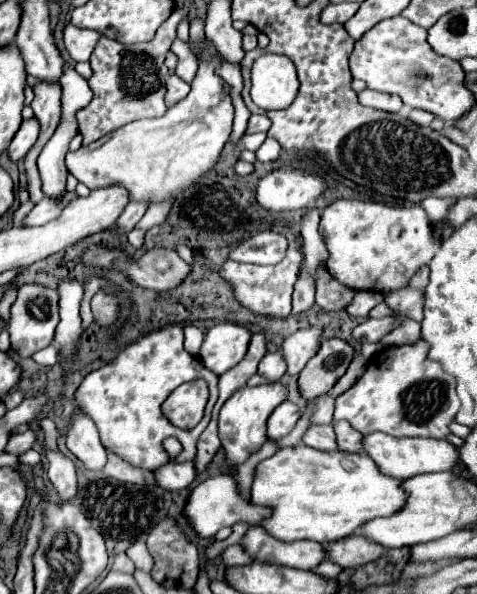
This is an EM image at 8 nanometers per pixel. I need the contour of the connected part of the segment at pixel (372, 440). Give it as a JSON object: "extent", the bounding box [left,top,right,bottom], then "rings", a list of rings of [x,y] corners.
{"extent":[362,432,458,480],"rings":[[[372,432],[372,434],[364,436],[362,452],[368,454],[376,462],[376,466],[380,468],[382,474],[388,474],[398,480],[412,478],[412,476],[424,474],[424,472],[444,472],[444,470],[450,470],[458,460],[458,452],[448,440],[396,438],[396,436],[384,434],[384,432]]]}

